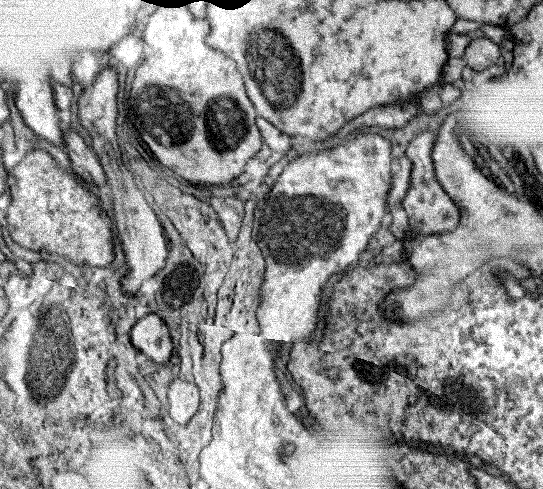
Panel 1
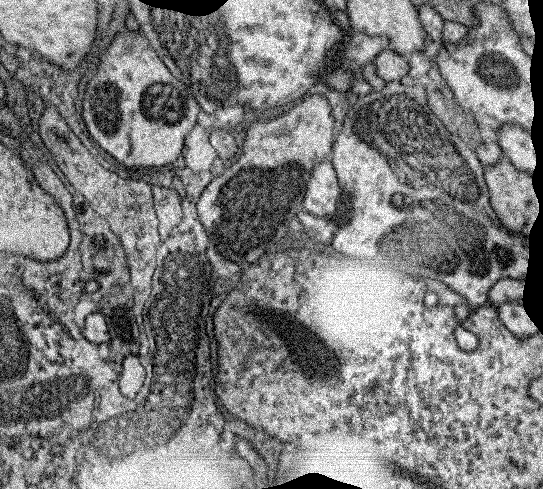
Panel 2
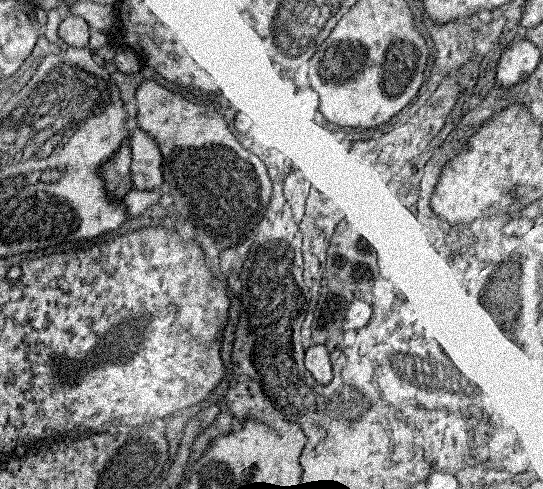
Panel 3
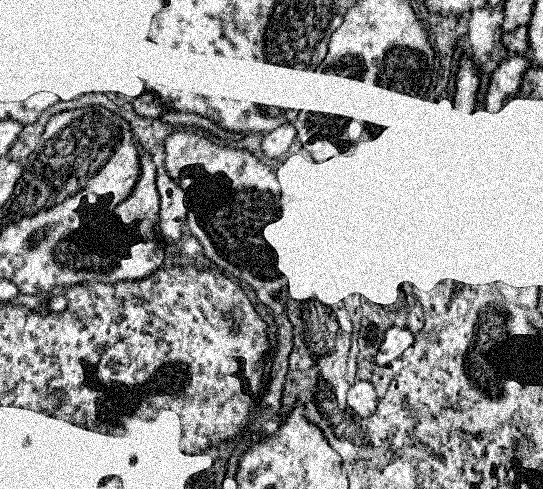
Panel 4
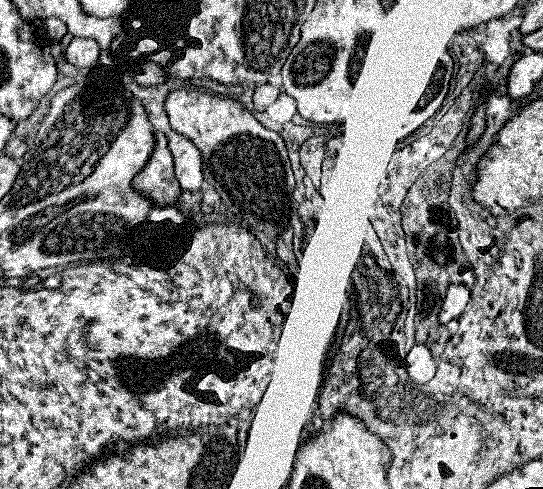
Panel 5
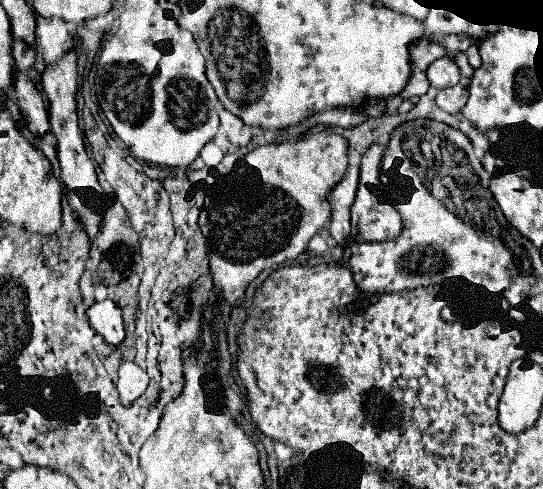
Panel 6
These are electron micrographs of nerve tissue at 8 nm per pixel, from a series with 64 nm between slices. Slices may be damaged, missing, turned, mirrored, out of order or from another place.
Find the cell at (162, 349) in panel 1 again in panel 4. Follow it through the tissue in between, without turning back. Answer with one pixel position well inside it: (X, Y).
(397, 341)

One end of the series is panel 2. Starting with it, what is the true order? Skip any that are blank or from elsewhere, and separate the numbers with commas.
2, 3, 5, 4, 6, 1

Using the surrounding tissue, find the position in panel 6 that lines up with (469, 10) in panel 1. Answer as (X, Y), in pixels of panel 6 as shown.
(441, 26)

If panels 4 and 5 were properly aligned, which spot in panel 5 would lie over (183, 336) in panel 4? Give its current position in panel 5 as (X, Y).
(210, 313)

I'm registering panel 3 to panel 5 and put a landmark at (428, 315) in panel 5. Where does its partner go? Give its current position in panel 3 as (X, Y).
(326, 323)

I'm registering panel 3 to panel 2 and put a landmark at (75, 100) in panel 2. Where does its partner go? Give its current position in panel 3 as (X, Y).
(428, 61)

